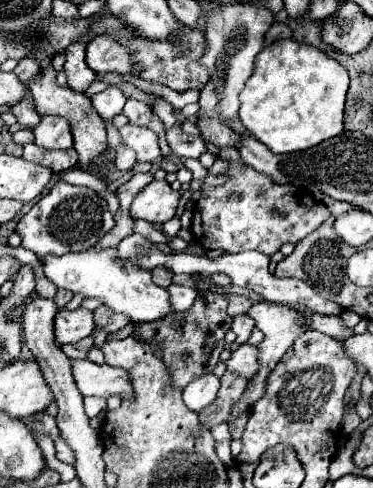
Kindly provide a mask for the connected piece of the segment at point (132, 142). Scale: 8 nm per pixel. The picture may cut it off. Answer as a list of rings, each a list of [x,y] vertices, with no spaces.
[[[126,124],[124,128],[120,128],[120,136],[122,136],[124,144],[136,152],[138,162],[158,163],[166,172],[178,171],[179,168],[176,164],[169,164],[162,158],[162,152],[158,146],[158,136],[150,128]]]

